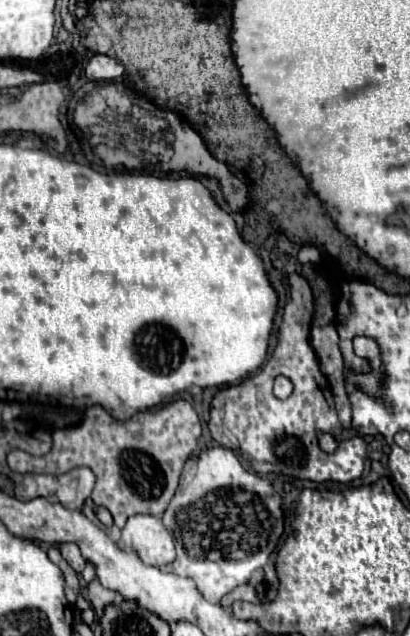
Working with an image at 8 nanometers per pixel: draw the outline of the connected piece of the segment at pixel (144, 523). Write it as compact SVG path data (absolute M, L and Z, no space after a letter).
M133 515L131 519L127 519L127 525L123 527L121 539L119 539L117 545L123 551L135 551L145 565L163 567L163 565L175 561L175 543L173 543L173 537L169 535L169 531L163 527L161 517L153 517L153 515Z

